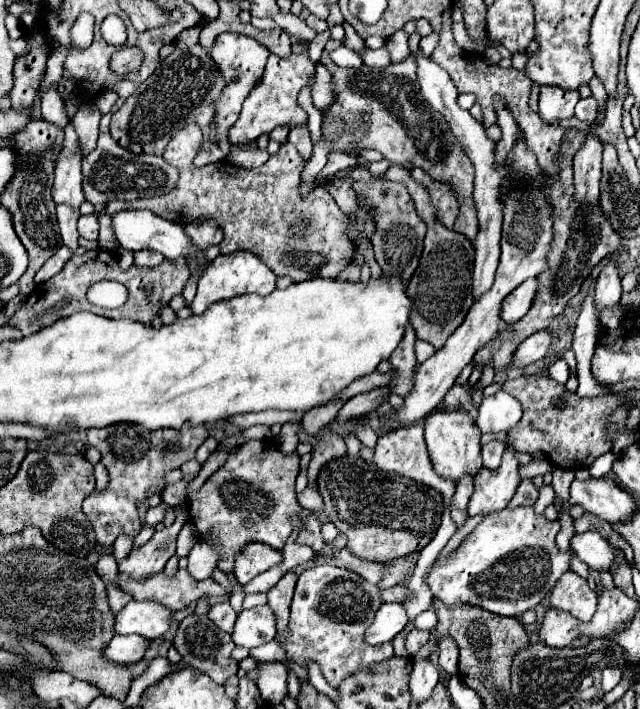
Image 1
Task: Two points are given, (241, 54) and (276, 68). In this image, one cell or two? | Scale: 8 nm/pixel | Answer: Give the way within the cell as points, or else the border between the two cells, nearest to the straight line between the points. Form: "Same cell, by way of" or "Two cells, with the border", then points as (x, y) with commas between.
Two cells, with the border (227, 134), (228, 130), (239, 118), (246, 96), (262, 79), (269, 53)

